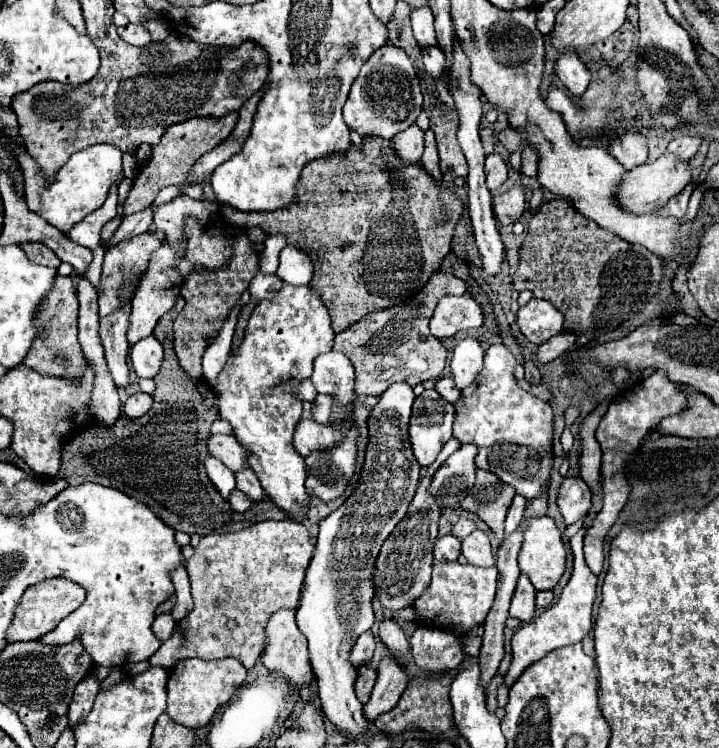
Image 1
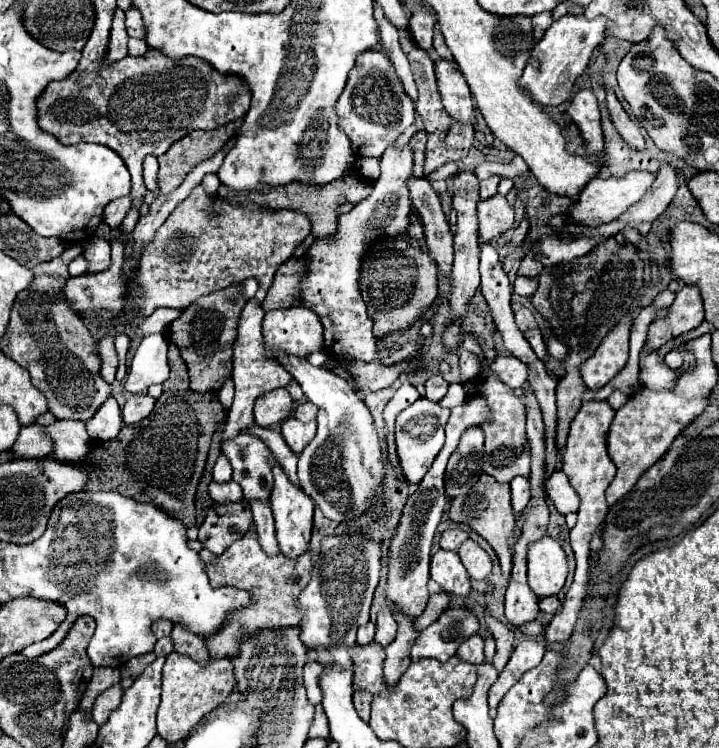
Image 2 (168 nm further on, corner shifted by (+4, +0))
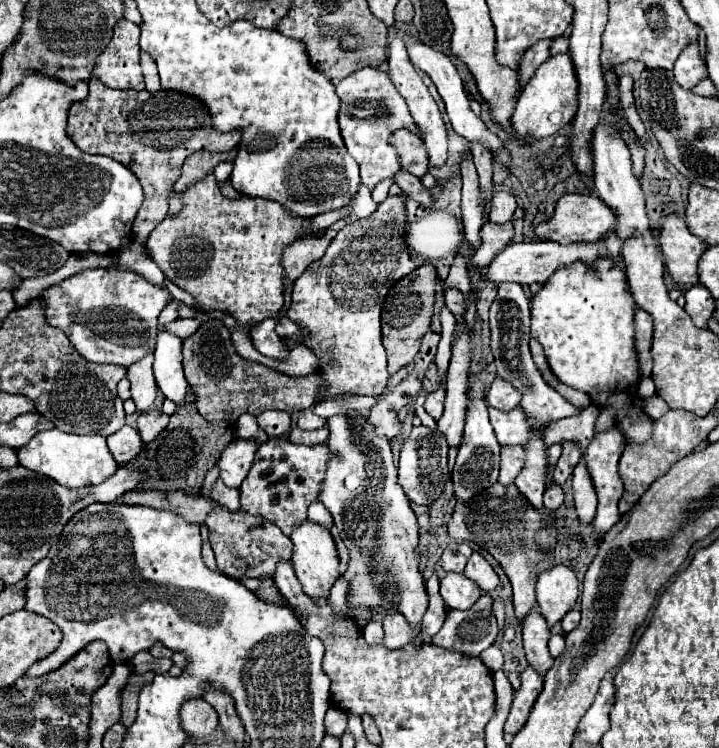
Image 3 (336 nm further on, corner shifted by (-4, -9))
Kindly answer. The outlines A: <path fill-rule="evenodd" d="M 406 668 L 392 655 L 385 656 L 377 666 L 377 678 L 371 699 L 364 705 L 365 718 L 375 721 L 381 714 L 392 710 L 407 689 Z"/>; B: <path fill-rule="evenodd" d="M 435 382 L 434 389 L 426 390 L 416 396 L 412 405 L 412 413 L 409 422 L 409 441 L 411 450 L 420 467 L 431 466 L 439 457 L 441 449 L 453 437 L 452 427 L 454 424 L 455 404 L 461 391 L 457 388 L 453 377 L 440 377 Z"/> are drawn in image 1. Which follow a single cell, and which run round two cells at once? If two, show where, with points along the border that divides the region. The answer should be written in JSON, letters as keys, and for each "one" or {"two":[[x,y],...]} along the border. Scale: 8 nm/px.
{"A":"one","B":{"two":[[434,388],[442,398],[454,405]]}}

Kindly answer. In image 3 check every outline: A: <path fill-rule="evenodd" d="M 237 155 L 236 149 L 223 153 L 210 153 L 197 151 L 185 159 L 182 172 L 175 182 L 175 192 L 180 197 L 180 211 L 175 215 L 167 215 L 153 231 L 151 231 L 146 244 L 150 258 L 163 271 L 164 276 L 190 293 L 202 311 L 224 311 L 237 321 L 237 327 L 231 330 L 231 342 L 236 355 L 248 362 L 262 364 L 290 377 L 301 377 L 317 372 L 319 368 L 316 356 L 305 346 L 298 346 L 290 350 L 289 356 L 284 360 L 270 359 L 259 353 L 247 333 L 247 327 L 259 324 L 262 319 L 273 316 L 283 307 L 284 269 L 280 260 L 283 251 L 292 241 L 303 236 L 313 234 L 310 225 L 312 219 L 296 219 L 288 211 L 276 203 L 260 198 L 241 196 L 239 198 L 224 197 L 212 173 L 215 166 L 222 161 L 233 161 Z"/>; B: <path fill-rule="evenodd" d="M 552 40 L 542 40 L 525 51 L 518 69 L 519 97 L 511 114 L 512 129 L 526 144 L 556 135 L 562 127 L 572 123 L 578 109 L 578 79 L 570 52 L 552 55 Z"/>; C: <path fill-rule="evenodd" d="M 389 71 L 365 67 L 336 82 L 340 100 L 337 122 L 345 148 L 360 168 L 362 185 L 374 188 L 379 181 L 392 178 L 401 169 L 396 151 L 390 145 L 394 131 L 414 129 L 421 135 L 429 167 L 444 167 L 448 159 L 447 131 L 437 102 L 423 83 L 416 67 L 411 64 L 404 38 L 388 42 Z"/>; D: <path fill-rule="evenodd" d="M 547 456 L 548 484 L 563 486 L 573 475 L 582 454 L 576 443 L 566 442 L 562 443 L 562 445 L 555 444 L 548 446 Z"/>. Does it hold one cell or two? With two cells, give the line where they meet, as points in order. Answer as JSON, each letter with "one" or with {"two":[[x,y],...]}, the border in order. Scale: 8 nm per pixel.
{"A":{"two":[[211,173],[209,172],[194,180],[178,192]]},"B":{"two":[[552,56],[536,69],[521,92]]},"C":{"two":[[386,72],[394,88],[406,103],[414,128]]},"D":{"two":[[562,445],[561,452],[551,472],[553,483]]}}

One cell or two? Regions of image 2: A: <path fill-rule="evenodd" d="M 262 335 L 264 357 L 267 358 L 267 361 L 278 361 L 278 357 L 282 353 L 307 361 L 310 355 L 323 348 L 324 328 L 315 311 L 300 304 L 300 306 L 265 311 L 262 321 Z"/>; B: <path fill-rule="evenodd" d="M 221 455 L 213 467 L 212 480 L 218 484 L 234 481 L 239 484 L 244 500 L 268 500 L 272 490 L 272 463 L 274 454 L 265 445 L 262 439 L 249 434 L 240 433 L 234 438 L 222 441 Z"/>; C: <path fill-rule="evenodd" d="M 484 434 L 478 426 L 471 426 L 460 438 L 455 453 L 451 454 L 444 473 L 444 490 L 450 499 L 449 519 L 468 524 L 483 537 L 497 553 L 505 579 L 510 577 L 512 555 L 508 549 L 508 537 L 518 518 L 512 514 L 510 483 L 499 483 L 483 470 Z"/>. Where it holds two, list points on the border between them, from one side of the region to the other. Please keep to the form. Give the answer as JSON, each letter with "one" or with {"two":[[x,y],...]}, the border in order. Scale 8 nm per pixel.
{"A":"one","B":{"two":[[221,455],[228,461],[231,467],[232,480]]},"C":{"two":[[483,473],[466,493],[450,499]]}}

